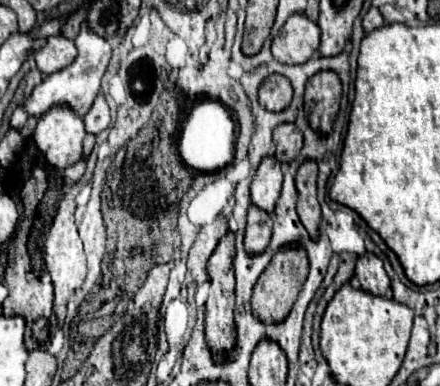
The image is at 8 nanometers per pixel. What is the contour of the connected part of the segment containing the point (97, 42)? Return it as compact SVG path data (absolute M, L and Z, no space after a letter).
M82 24L82 30L80 30L80 34L76 36L74 42L76 42L76 48L78 48L76 60L68 68L46 76L32 90L32 94L26 98L26 102L22 104L22 108L26 108L26 112L28 112L28 116L40 118L50 108L54 108L58 104L66 104L68 108L74 108L74 112L78 112L78 116L84 118L88 114L88 110L92 108L92 102L100 92L102 74L106 72L106 66L108 66L108 60L110 60L110 44L104 38L100 38L98 34L92 34L86 28L86 24Z

